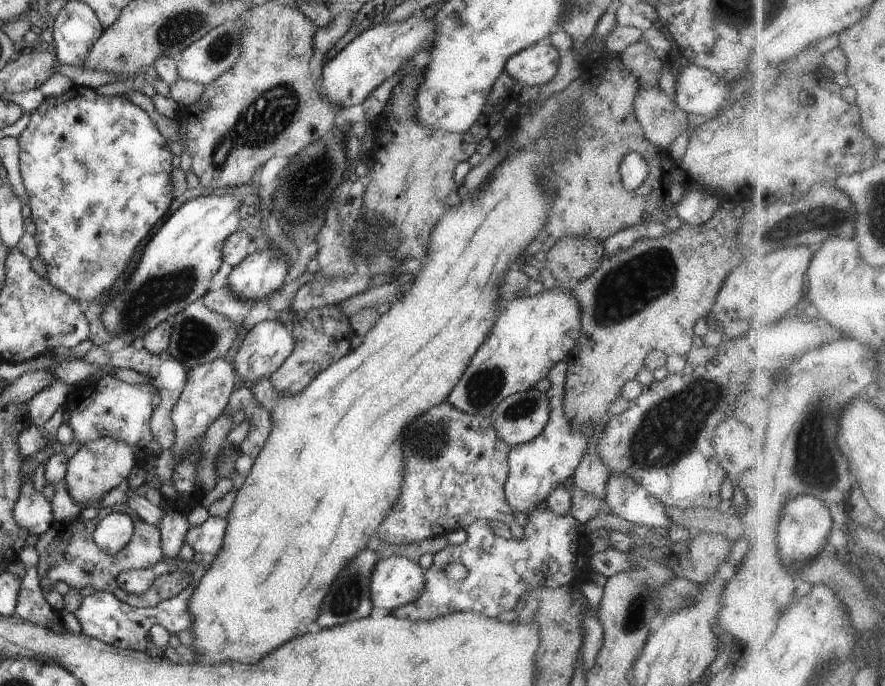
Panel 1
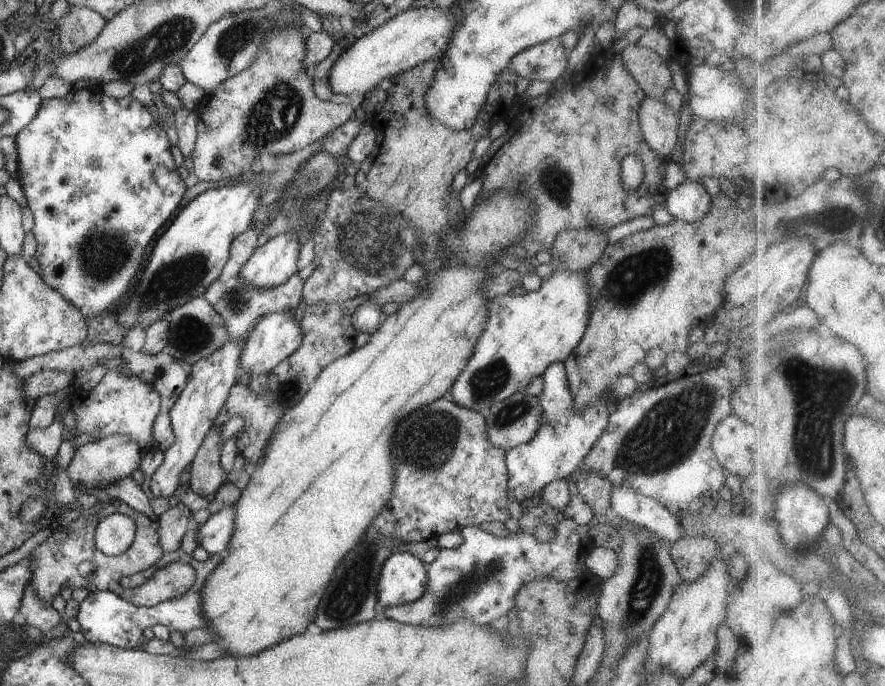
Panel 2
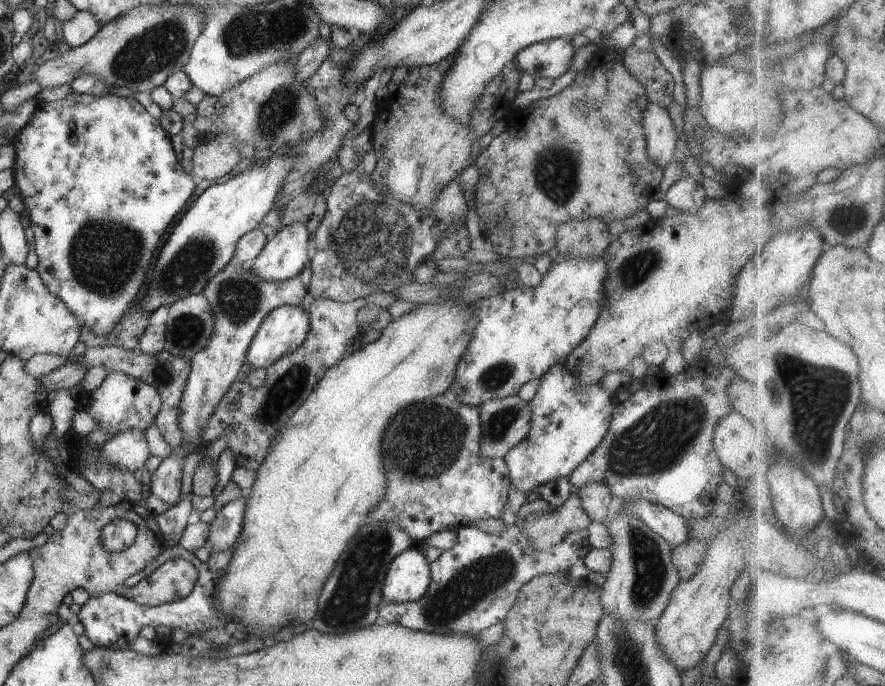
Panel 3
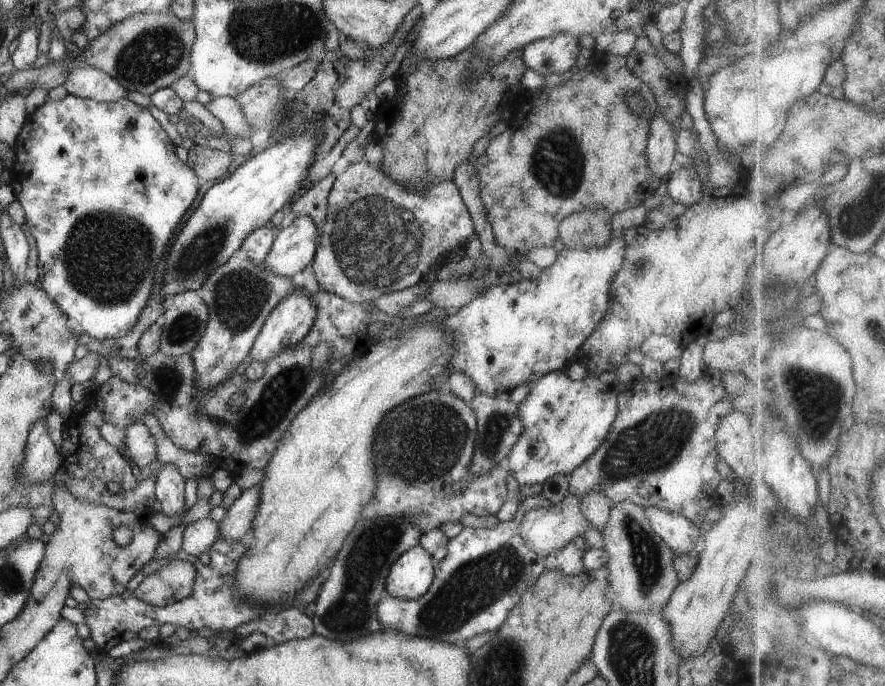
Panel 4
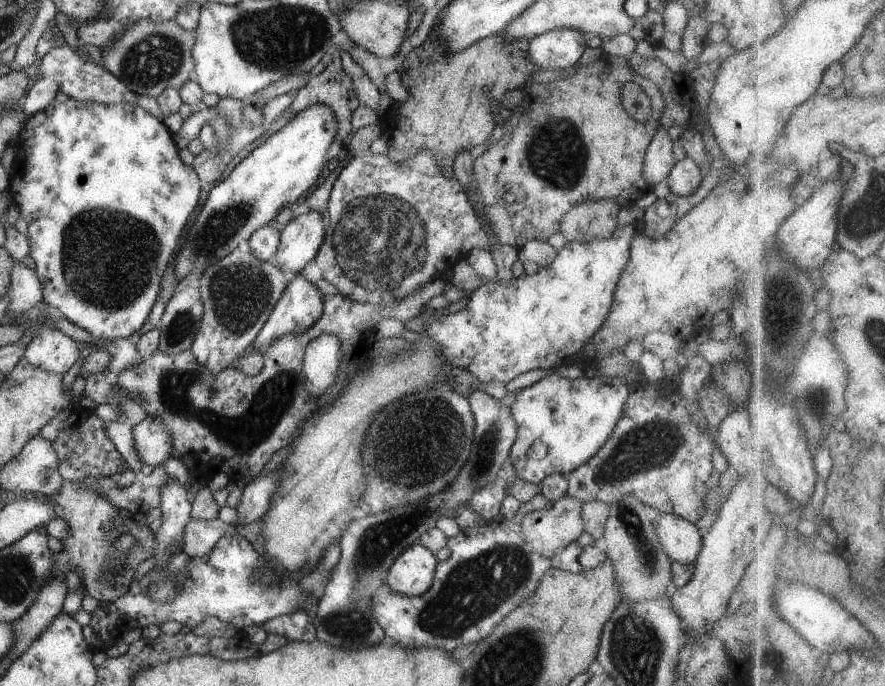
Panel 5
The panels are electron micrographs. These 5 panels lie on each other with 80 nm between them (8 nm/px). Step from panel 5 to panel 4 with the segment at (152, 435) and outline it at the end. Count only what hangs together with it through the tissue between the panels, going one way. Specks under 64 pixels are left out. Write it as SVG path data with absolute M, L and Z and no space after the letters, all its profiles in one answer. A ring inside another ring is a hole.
M141 422L125 428L124 448L121 455L139 469L156 460L156 442L148 428Z

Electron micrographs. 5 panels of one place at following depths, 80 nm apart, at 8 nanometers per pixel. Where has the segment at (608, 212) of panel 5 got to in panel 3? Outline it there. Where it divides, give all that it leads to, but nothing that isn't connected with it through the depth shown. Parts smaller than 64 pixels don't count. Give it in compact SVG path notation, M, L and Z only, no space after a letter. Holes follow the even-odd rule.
M587 219L572 221L562 224L557 229L555 247L559 255L564 257L600 257L615 240L608 225L599 219Z

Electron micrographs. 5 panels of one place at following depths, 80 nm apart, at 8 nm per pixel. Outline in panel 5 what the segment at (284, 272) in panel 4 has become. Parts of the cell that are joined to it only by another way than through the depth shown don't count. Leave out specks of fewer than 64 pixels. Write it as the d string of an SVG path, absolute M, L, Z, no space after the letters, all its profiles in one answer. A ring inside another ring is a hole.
M297 211L280 235L274 256L282 270L299 273L317 255L325 237L327 220L316 211Z

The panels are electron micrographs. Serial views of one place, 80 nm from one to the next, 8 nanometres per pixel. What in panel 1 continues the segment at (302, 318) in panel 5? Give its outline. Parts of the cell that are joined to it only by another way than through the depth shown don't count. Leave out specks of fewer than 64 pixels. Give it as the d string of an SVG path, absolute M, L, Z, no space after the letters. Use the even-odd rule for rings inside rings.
M273 317L256 324L244 336L244 340L234 356L234 370L238 374L238 380L242 378L242 381L254 384L262 378L270 379L280 364L293 352L295 340L291 328Z

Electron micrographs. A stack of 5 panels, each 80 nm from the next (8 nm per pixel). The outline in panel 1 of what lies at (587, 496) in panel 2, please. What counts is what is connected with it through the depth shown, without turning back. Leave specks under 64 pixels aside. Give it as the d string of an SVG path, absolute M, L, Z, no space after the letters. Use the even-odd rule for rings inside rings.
M718 208L714 216L700 226L681 224L664 237L642 237L630 248L619 250L614 256L604 256L600 265L590 276L570 288L570 294L582 308L582 330L574 349L566 356L567 376L565 379L565 418L578 429L586 424L593 425L589 444L571 479L577 488L602 500L605 499L606 484L611 474L597 452L599 435L605 430L609 409L622 394L625 383L637 378L651 352L662 348L667 356L686 356L694 347L693 332L698 320L711 314L722 283L730 272L747 259L744 246L738 244L740 232L739 209Z

